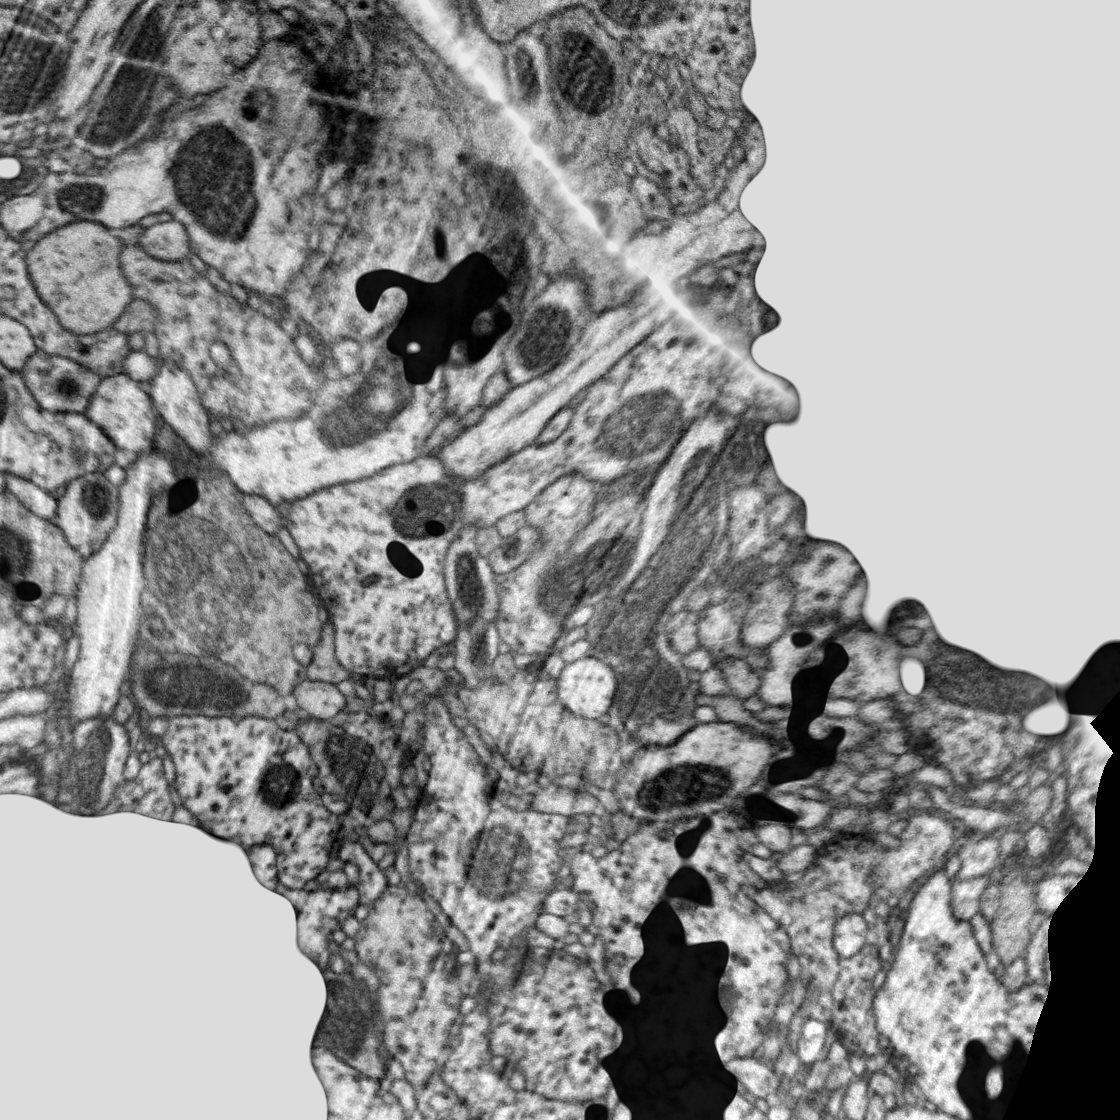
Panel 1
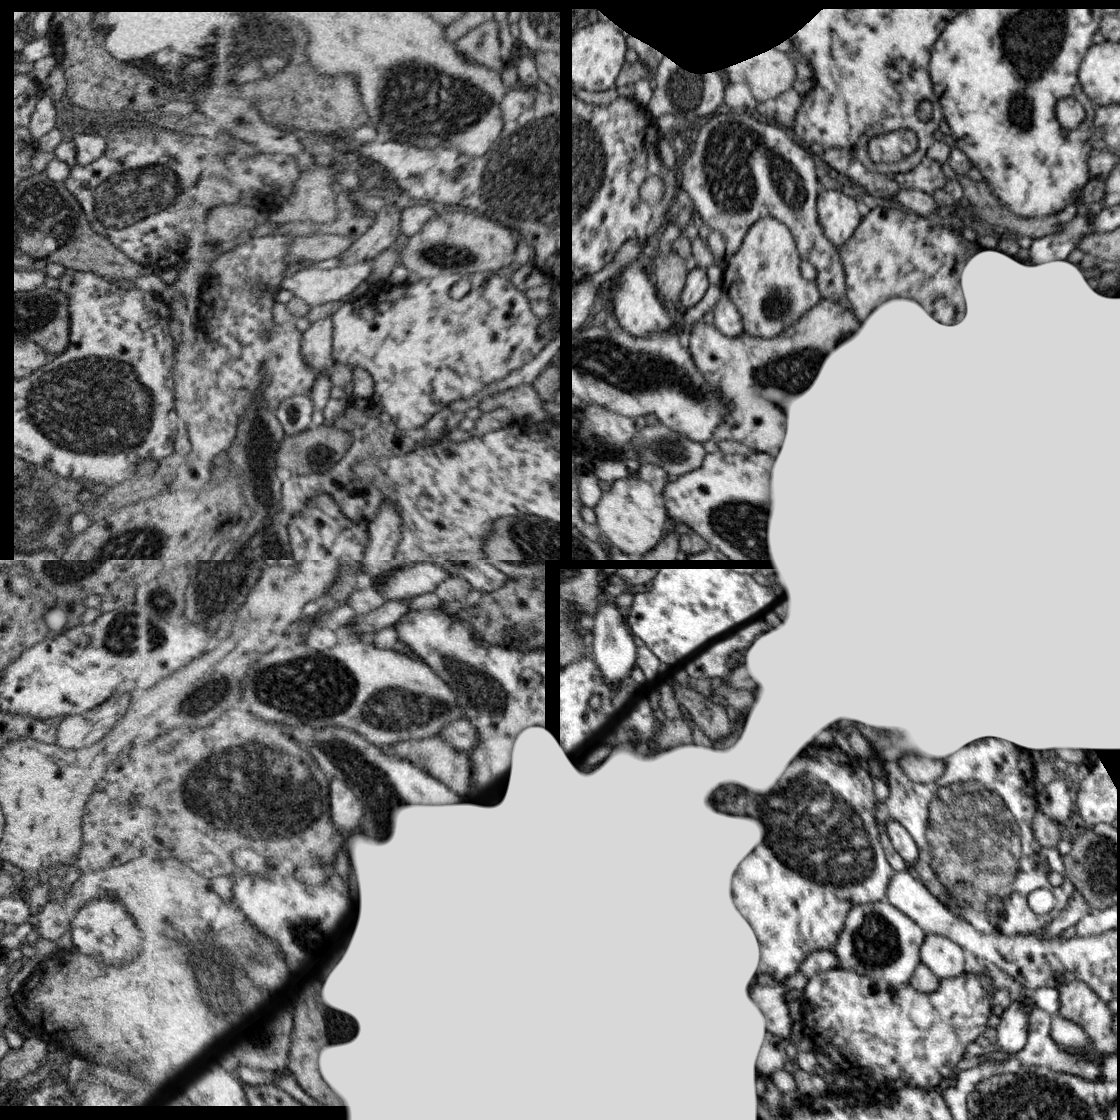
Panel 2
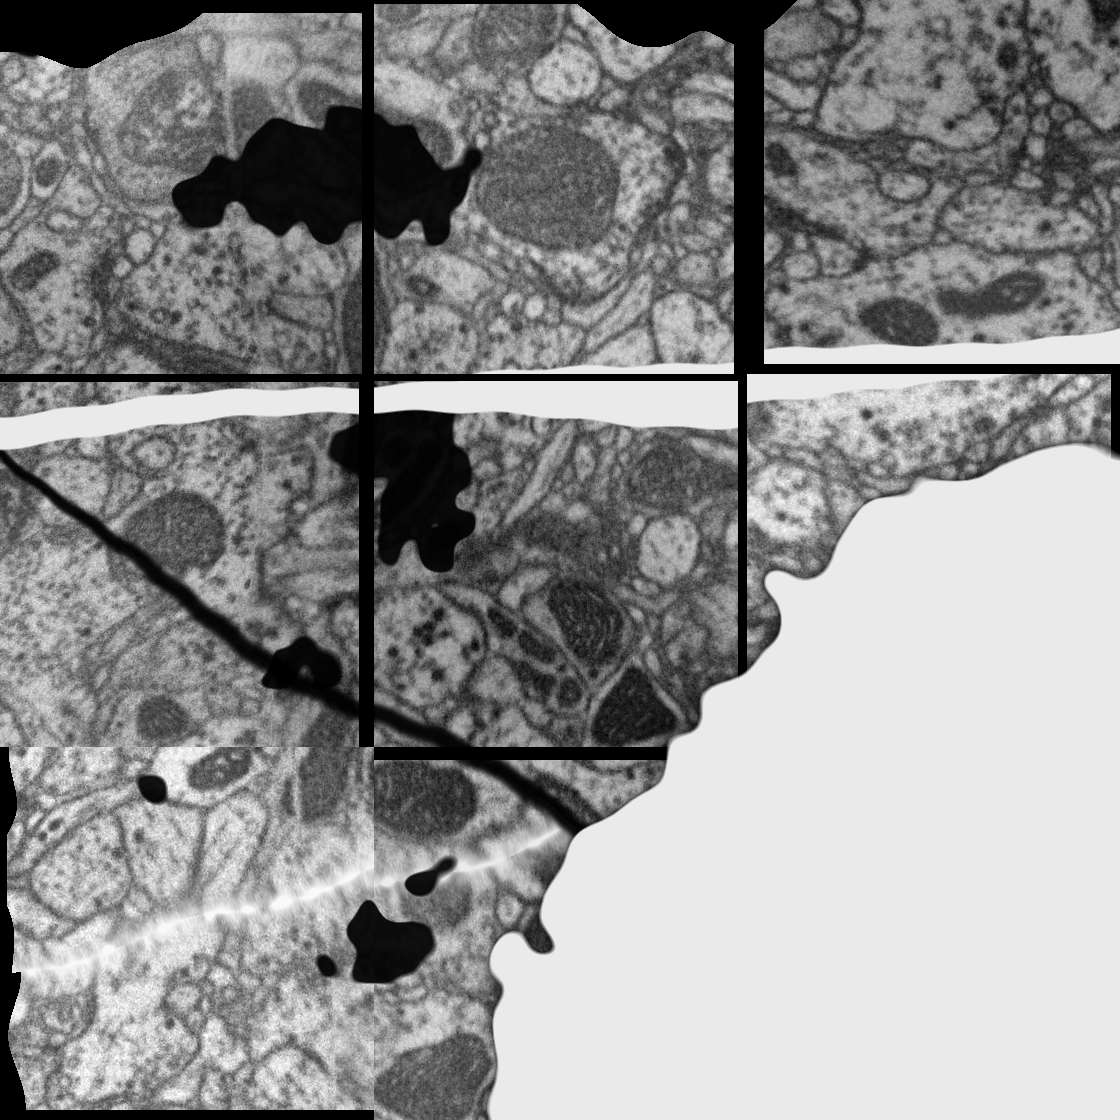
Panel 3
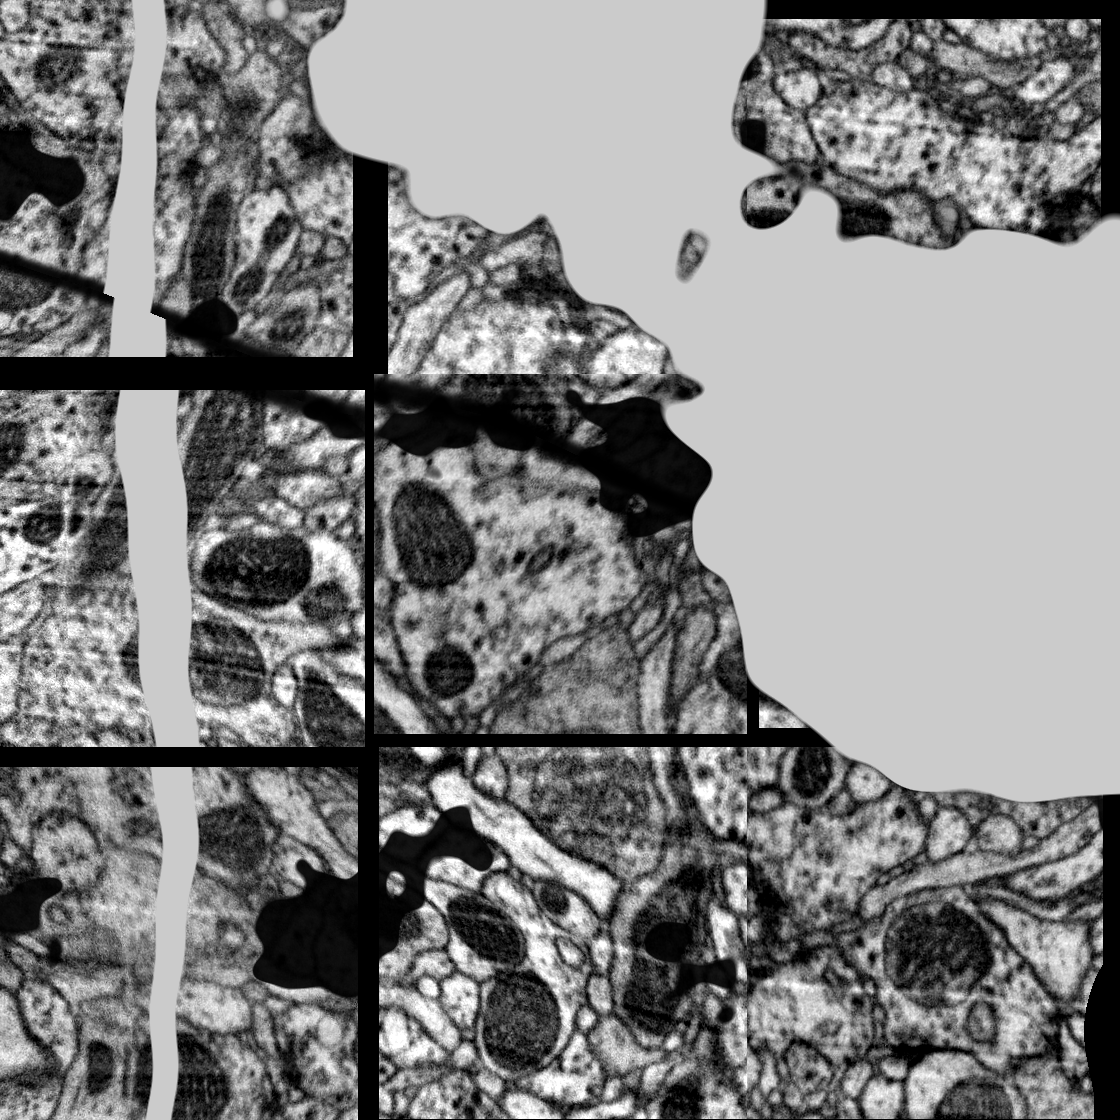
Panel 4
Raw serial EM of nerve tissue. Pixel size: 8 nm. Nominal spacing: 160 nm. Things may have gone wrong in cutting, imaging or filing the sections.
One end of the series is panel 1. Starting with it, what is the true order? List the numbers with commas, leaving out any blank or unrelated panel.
1, 3, 4, 2

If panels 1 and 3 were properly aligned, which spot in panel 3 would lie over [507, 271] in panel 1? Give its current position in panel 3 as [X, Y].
[374, 788]

